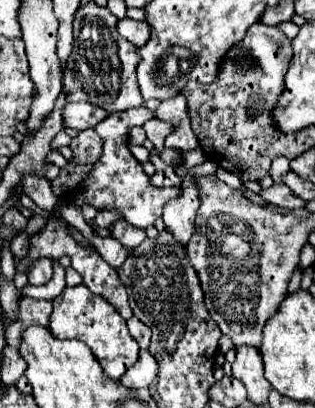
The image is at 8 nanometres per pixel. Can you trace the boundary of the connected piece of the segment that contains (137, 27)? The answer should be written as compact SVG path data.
M127 17L117 23L117 31L137 47L143 47L149 41L149 35L151 35L147 21L133 21L133 19L127 19Z

